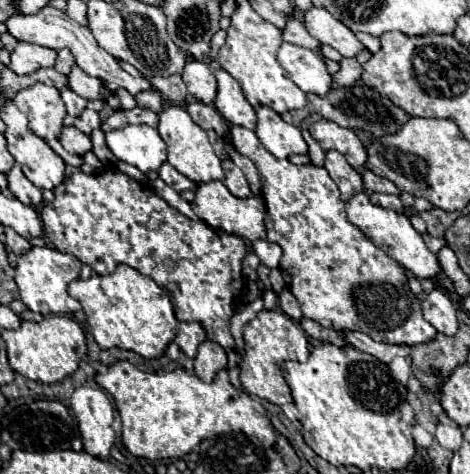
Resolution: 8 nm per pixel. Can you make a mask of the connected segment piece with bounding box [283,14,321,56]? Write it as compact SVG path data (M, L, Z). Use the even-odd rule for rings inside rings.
M293 14L287 18L287 26L283 28L283 40L291 42L291 44L297 44L297 46L303 46L303 48L309 48L309 50L315 50L321 56L319 42L313 36L309 36L303 22L299 22Z

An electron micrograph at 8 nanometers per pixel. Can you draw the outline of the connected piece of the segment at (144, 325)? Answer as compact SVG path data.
M117 266L109 276L93 274L89 280L73 280L69 294L81 302L87 314L91 334L101 348L123 348L141 354L143 358L161 358L177 334L177 318L169 294L151 278L129 266Z

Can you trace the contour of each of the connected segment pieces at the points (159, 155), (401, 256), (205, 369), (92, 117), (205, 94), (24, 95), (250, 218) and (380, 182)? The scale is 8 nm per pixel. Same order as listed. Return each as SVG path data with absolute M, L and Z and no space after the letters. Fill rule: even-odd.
M129 124L121 130L105 134L107 146L117 156L143 174L155 172L167 160L167 146L159 132L147 124Z
M359 192L357 196L353 196L347 202L347 220L353 226L361 228L361 232L365 232L365 236L373 244L377 244L377 248L387 252L393 260L397 260L407 270L411 270L419 280L433 278L441 270L439 262L437 262L437 256L427 248L427 244L423 242L421 234L411 226L409 218L405 214L397 214L393 210L387 210L387 208L381 208L377 204L371 204L371 200L369 200L369 196L365 192Z
M205 340L199 344L197 356L195 356L195 374L203 380L203 382L211 382L213 376L227 366L227 354L225 350L213 342L213 340Z
M83 110L83 114L79 114L75 118L75 128L81 130L83 134L91 134L93 130L97 130L101 126L101 120L99 120L99 114L95 110Z
M187 62L183 70L183 82L187 84L187 90L191 96L195 96L203 104L211 104L217 94L217 82L211 72L211 68L203 62Z
M33 84L13 98L15 106L29 118L29 130L43 140L59 138L65 118L65 104L59 90L45 84Z
M211 180L211 182L203 182L197 186L195 192L195 200L191 202L193 212L207 222L211 228L221 228L229 234L237 234L241 238L247 240L265 240L265 202L261 196L251 196L251 198L235 198L223 182L219 180Z
M363 170L363 172L361 172L361 178L363 178L365 190L385 192L385 194L399 194L399 188L397 188L391 180L385 180L383 176L377 176L377 174L371 172L371 170Z

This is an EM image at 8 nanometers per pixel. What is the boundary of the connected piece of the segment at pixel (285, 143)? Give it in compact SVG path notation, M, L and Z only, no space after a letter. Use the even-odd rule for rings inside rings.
M259 106L255 108L255 112L257 112L255 134L275 158L307 154L307 144L301 138L299 128L283 122L283 118L269 106Z

